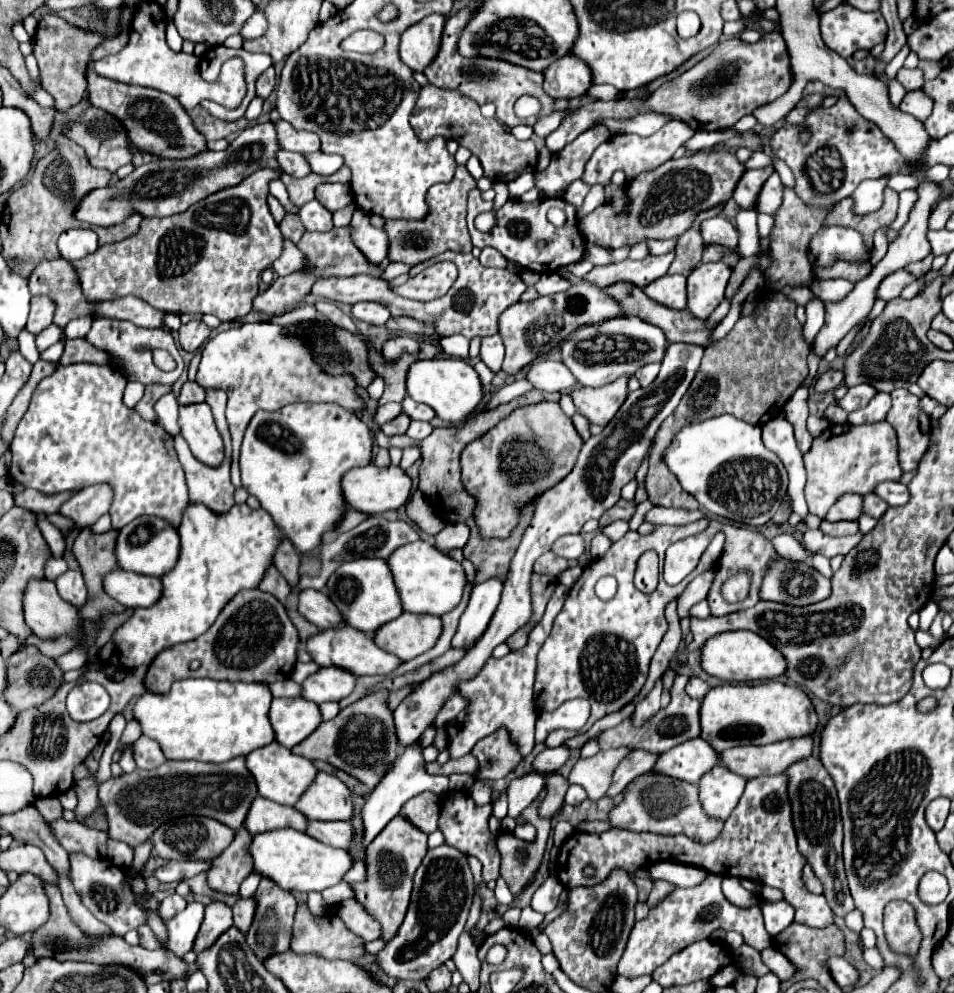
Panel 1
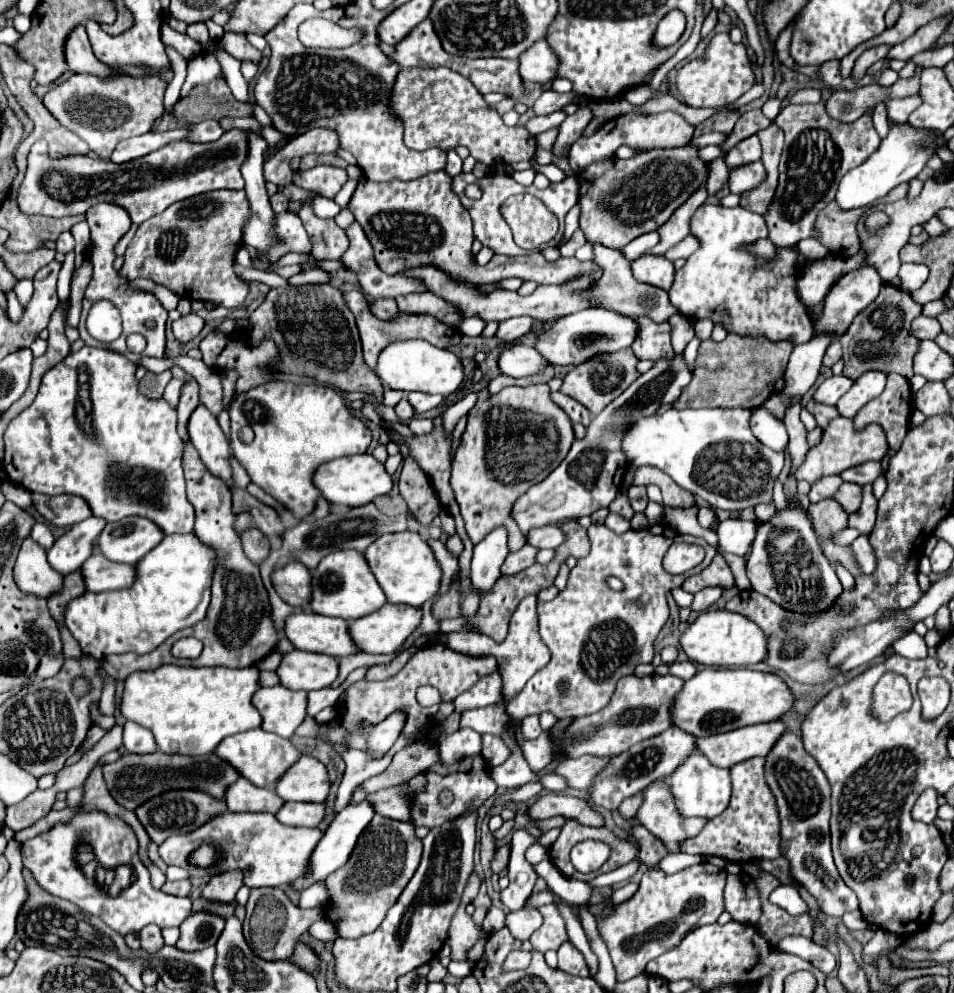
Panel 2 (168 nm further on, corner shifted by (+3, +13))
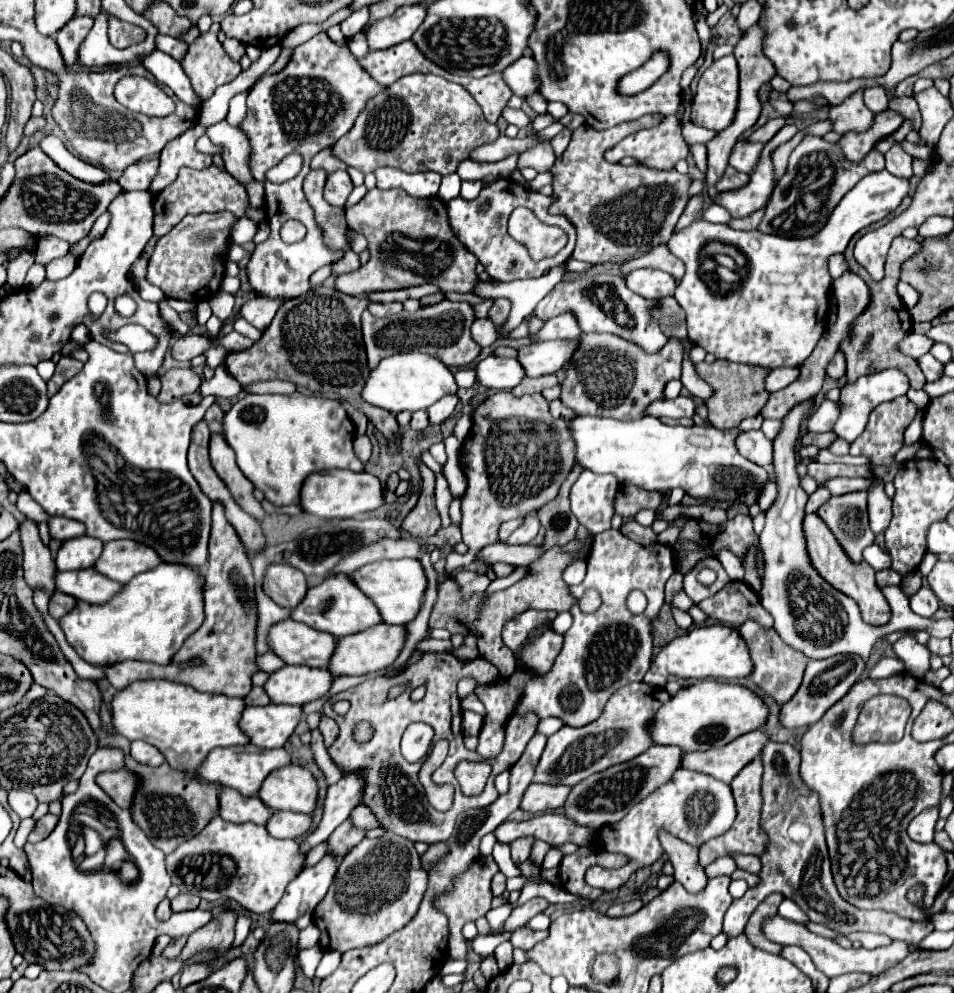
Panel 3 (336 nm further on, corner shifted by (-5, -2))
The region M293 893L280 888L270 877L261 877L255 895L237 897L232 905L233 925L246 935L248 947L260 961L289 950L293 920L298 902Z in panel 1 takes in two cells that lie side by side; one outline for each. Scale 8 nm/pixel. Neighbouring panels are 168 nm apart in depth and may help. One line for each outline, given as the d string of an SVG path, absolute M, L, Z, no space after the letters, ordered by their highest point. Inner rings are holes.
M266 876L261 877L255 897L258 906L251 930L246 933L246 940L248 947L256 954L256 957L260 961L264 961L274 954L281 954L289 950L293 920L298 902L291 891L280 888L278 883Z
M253 895L249 897L238 896L235 904L231 907L233 925L245 935L248 930L251 930L257 906L256 897Z

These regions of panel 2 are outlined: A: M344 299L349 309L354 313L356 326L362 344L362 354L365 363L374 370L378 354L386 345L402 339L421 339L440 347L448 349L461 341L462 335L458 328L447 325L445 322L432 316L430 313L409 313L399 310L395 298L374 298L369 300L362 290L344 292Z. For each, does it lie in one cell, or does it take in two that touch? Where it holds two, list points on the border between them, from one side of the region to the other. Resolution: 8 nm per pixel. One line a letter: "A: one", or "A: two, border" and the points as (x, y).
A: two, border (369, 300), (368, 308), (377, 317), (382, 319), (395, 318), (399, 310)

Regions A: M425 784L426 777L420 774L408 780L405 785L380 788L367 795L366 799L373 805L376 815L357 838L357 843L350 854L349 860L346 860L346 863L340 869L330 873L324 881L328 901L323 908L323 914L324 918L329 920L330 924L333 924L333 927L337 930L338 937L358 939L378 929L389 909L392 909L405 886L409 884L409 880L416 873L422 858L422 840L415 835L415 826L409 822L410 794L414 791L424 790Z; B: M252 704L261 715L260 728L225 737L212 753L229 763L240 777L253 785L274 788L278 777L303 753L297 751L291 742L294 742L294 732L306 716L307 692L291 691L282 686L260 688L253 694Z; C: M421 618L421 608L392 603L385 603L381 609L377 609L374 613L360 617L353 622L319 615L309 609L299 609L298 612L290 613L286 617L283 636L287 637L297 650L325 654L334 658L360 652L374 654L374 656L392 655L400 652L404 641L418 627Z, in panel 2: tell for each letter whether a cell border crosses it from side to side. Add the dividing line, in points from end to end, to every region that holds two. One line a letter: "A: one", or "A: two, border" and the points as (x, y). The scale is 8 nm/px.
A: two, border (376, 814), (392, 818), (408, 822)
B: two, border (260, 728), (276, 734), (292, 739)
C: two, border (350, 622), (347, 628), (348, 636), (360, 651)

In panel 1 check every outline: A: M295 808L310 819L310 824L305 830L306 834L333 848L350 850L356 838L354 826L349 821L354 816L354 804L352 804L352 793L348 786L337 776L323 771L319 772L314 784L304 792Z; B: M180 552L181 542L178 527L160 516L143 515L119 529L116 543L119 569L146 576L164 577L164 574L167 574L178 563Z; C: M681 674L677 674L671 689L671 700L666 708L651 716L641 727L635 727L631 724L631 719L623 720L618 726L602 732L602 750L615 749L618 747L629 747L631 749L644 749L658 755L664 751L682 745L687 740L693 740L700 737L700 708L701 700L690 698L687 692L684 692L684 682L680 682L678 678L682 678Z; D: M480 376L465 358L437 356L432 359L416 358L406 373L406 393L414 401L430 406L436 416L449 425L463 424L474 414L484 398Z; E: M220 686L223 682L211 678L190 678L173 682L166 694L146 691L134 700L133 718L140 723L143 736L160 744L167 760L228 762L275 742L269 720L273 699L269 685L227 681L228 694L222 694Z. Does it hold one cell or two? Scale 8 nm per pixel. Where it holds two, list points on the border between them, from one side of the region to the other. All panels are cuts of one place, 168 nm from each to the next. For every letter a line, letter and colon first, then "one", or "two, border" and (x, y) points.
A: two, border (310, 821), (329, 820), (348, 821)
B: one
C: one
D: one
E: one

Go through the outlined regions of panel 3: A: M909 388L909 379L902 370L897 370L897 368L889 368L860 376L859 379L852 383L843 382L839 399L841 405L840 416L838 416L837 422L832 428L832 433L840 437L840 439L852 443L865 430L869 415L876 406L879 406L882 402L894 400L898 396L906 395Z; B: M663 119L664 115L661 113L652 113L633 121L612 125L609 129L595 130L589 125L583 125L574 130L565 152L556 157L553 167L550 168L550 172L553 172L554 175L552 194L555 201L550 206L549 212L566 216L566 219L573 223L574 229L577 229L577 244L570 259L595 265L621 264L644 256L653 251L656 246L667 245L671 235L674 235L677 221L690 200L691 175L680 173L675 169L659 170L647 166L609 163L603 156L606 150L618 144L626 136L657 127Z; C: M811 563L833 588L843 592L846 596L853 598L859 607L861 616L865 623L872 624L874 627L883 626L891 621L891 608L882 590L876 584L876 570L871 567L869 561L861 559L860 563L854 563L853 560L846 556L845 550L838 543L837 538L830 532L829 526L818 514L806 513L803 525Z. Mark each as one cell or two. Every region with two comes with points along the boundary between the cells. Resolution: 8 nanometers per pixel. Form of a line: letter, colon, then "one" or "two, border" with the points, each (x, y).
A: one
B: one
C: one

